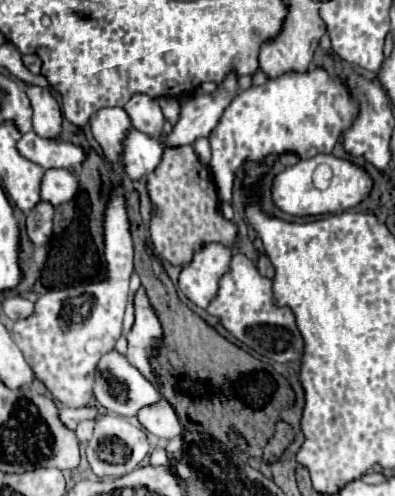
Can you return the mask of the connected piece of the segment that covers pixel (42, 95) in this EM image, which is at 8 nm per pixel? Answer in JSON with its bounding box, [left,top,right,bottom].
[26,85,62,137]

